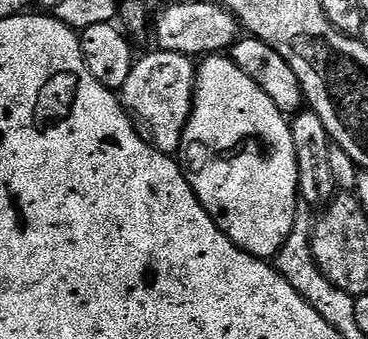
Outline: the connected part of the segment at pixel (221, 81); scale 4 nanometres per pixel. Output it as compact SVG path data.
M228 55L207 56L200 61L193 109L181 139L179 163L191 190L219 230L223 230L241 251L250 252L260 260L276 257L283 242L287 242L287 234L291 234L297 217L299 170L289 126L286 113L280 112L275 102L271 102L271 98L267 98L267 94L263 94L263 90L259 90Z

